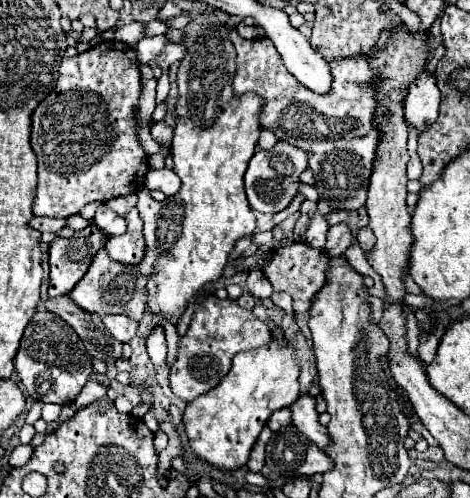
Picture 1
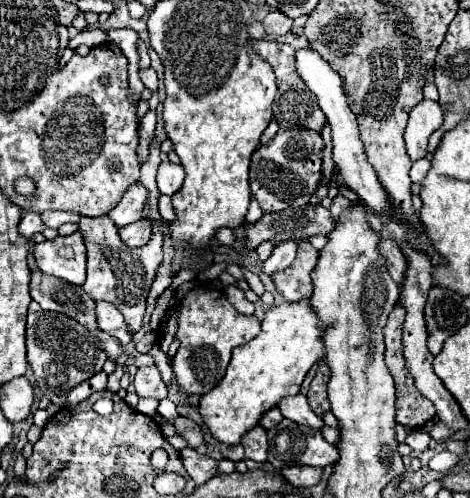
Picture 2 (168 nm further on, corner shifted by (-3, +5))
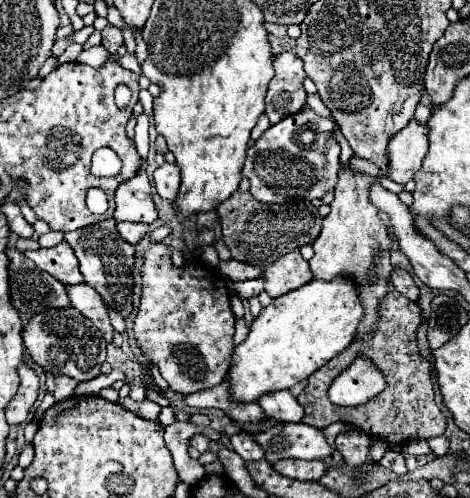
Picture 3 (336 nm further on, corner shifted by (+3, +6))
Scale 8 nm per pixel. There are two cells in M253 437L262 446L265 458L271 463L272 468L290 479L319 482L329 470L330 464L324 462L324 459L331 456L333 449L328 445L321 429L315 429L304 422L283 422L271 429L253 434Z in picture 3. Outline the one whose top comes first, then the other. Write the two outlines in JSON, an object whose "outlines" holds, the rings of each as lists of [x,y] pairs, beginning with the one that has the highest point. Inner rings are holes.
{"outlines":[[[[283,422],[271,429],[253,434],[253,437],[262,446],[265,458],[270,463],[286,458],[324,460],[331,456],[333,451],[322,430],[304,422]]],[[[292,458],[279,459],[279,461],[271,463],[271,465],[278,473],[290,477],[290,479],[315,482],[319,482],[319,479],[328,472],[330,466],[324,460],[300,460]]]]}

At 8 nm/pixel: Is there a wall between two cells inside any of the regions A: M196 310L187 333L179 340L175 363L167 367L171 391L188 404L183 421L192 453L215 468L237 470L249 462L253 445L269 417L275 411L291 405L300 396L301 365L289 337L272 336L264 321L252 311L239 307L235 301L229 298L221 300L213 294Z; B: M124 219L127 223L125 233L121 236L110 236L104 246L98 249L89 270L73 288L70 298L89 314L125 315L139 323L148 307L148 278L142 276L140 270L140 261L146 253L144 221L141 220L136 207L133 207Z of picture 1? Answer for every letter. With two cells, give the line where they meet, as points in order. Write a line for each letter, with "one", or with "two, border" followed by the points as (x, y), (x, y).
A: two, border (271, 335), (265, 344), (237, 352), (221, 380), (188, 404)
B: two, border (104, 245), (104, 249), (111, 258), (121, 262), (139, 264)

